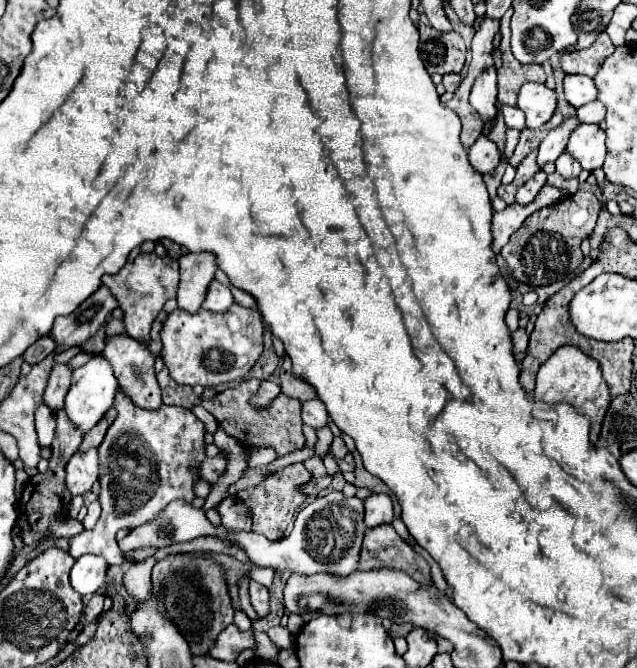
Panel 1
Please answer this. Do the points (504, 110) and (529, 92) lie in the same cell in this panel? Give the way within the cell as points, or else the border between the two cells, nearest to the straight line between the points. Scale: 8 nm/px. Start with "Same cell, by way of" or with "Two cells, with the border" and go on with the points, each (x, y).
Two cells, with the border (516, 106), (518, 109), (521, 109), (521, 112), (524, 112), (525, 124), (527, 128)

